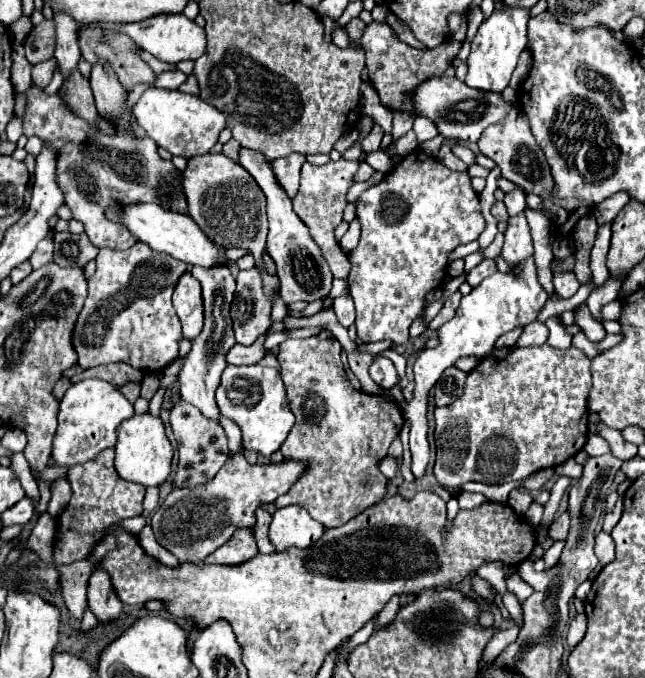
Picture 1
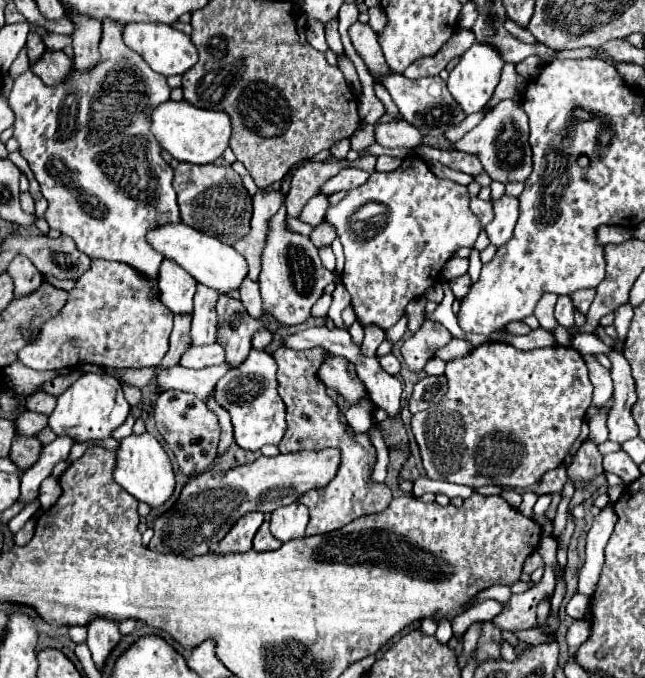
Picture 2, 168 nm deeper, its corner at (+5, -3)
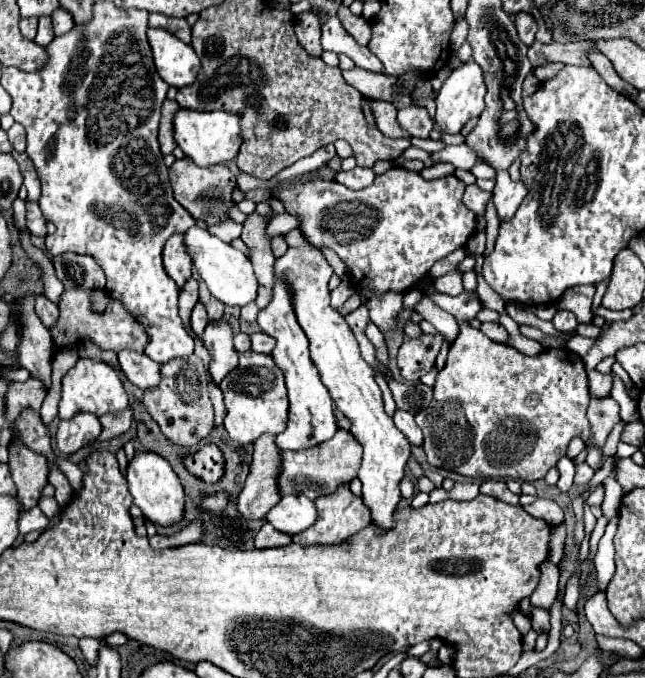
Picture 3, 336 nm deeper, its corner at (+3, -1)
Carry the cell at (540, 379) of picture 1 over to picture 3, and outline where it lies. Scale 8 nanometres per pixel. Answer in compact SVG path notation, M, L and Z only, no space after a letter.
M429 281L423 293L437 307L451 313L461 327L447 363L437 375L433 401L414 416L423 431L427 463L441 469L447 465L469 479L481 475L485 479L537 481L565 455L569 441L581 435L588 452L586 462L599 470L602 450L589 443L591 431L585 417L589 381L581 357L565 347L545 349L529 357L511 345L485 337L467 323L483 309L475 291L449 297L433 291L433 281Z

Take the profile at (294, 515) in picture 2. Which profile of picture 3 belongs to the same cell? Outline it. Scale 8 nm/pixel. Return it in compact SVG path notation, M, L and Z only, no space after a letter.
M287 495L267 513L267 521L285 535L295 535L309 529L315 519L315 505L305 495Z

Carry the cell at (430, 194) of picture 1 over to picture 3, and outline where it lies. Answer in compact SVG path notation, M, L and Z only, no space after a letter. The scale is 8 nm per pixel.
M391 167L387 173L375 177L375 181L373 181L369 187L359 189L359 191L353 191L353 189L349 189L335 180L327 181L315 179L315 181L309 181L309 183L297 183L297 185L293 185L293 187L273 189L273 195L279 197L279 199L285 203L285 209L287 209L289 213L301 217L301 231L303 231L303 235L305 235L315 247L329 247L329 249L333 249L333 251L345 261L345 265L349 267L349 273L351 273L351 283L353 283L353 287L355 287L357 291L369 291L369 293L381 297L381 295L385 295L385 293L389 293L389 291L395 291L395 293L401 293L401 295L407 293L407 291L411 291L423 277L429 275L429 269L433 267L435 261L447 257L449 253L453 253L453 251L457 251L457 249L461 249L461 247L465 247L467 241L469 241L469 237L475 235L475 231L477 231L477 217L475 217L475 213L469 211L469 209L463 205L463 201L461 201L465 187L467 187L467 185L465 185L461 179L457 179L455 175L447 175L447 177L441 177L441 179L427 181L427 179L423 179L423 177L421 177L419 173L415 173L415 171L405 171L405 167Z

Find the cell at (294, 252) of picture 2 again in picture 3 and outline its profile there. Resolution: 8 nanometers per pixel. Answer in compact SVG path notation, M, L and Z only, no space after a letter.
M275 275L275 287L273 287L273 299L265 309L259 311L257 323L259 327L277 339L275 349L271 351L275 363L285 373L285 383L289 391L289 423L287 429L275 437L275 443L281 451L285 449L307 449L313 445L319 445L327 439L331 439L337 431L335 415L333 415L333 401L329 391L323 387L319 373L309 357L309 341L305 339L305 333L301 331L301 325L297 323L297 315L293 315L293 295L291 287L285 279Z

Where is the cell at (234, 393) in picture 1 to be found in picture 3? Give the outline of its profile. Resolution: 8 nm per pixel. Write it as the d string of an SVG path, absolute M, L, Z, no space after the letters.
M247 351L239 355L239 365L233 369L221 383L219 383L227 417L225 417L225 429L231 439L247 445L255 443L261 435L279 435L285 431L289 421L289 399L285 391L285 375L281 375L281 369L273 363L271 355Z

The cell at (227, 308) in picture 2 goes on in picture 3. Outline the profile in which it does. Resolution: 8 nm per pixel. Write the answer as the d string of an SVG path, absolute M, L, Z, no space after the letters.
M215 319L206 327L203 334L197 336L205 341L205 347L209 349L211 359L213 359L209 365L211 379L215 383L221 383L221 379L237 367L237 359L239 359L239 353L233 347L235 333L233 333L231 323Z

